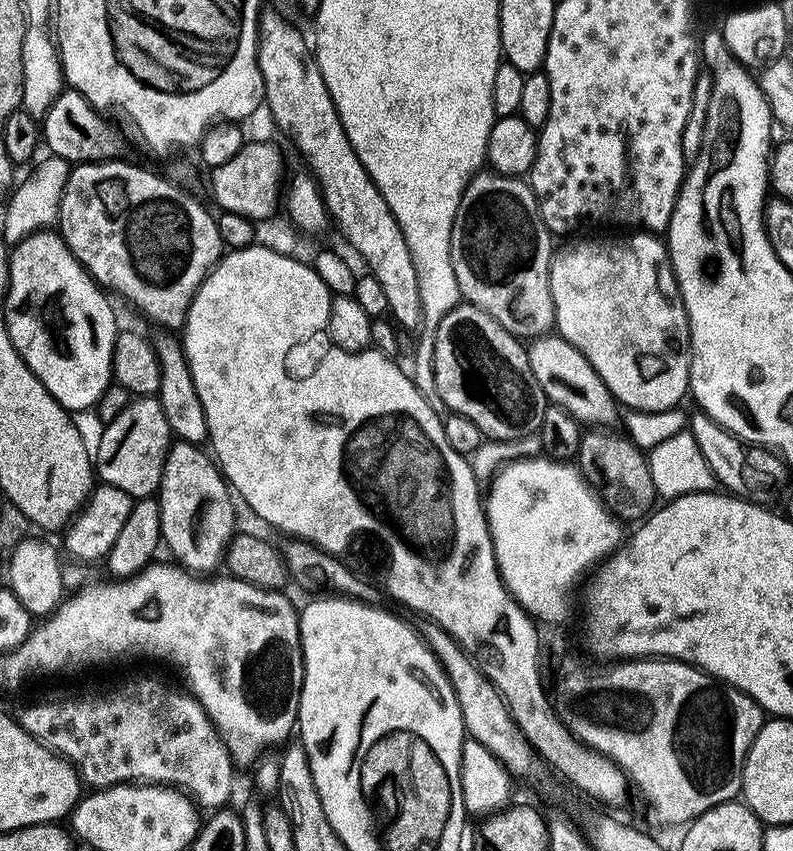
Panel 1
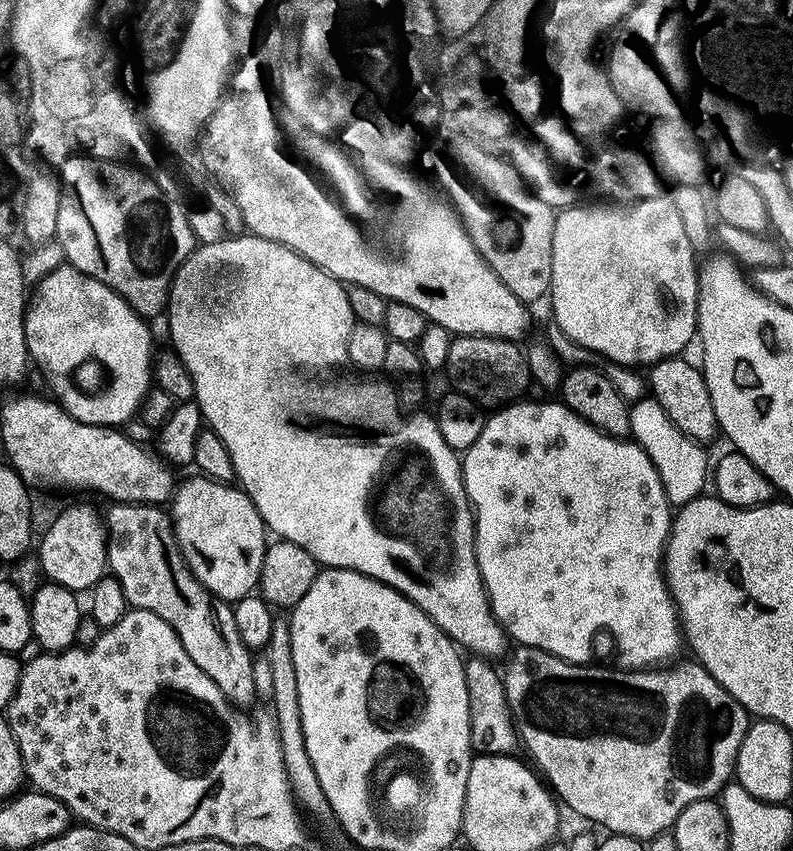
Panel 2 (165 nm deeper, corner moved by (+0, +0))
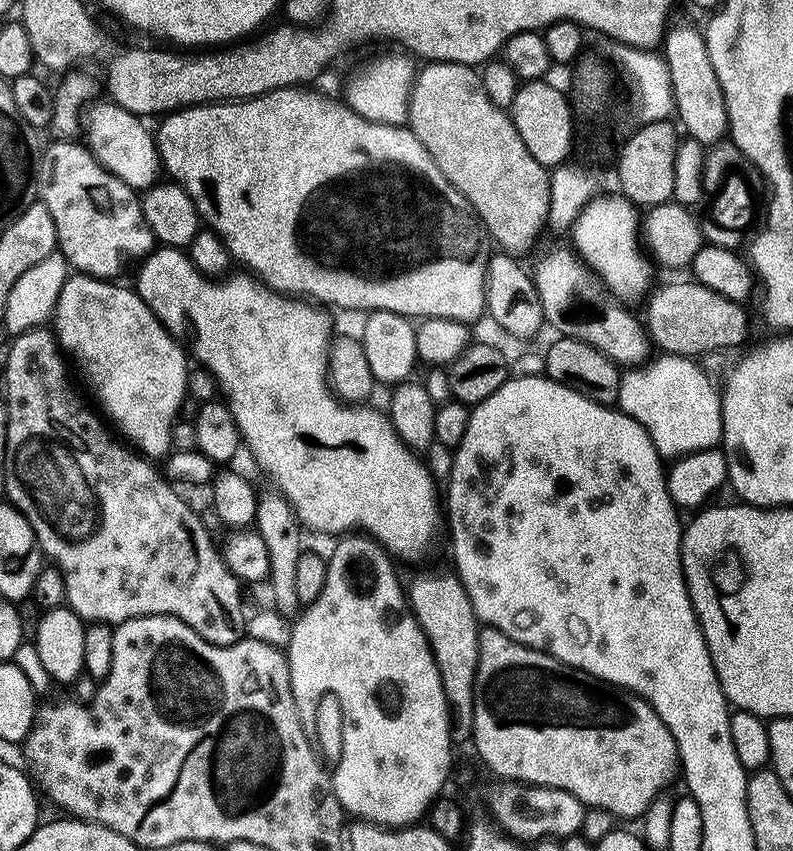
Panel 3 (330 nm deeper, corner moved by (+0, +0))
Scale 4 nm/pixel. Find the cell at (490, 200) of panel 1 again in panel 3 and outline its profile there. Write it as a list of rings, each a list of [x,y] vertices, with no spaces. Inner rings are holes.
[[[428,62],[417,71],[416,79],[412,81],[412,93],[410,94],[410,106],[408,107],[407,127],[412,129],[412,133],[418,138],[418,142],[422,142],[422,146],[426,146],[426,150],[430,154],[430,158],[434,158],[434,162],[438,166],[438,170],[442,170],[442,174],[446,174],[446,178],[450,181],[462,195],[472,203],[472,209],[476,211],[476,217],[480,219],[481,225],[486,229],[487,235],[496,239],[496,248],[501,252],[508,253],[509,256],[517,258],[523,257],[523,252],[528,252],[536,244],[536,235],[548,224],[548,203],[550,202],[550,172],[544,168],[534,158],[534,154],[530,154],[530,150],[526,150],[526,142],[522,142],[522,134],[518,134],[518,130],[514,126],[511,115],[505,109],[498,107],[494,102],[490,102],[490,94],[486,94],[484,89],[484,77],[473,65],[459,64],[458,62]]]

